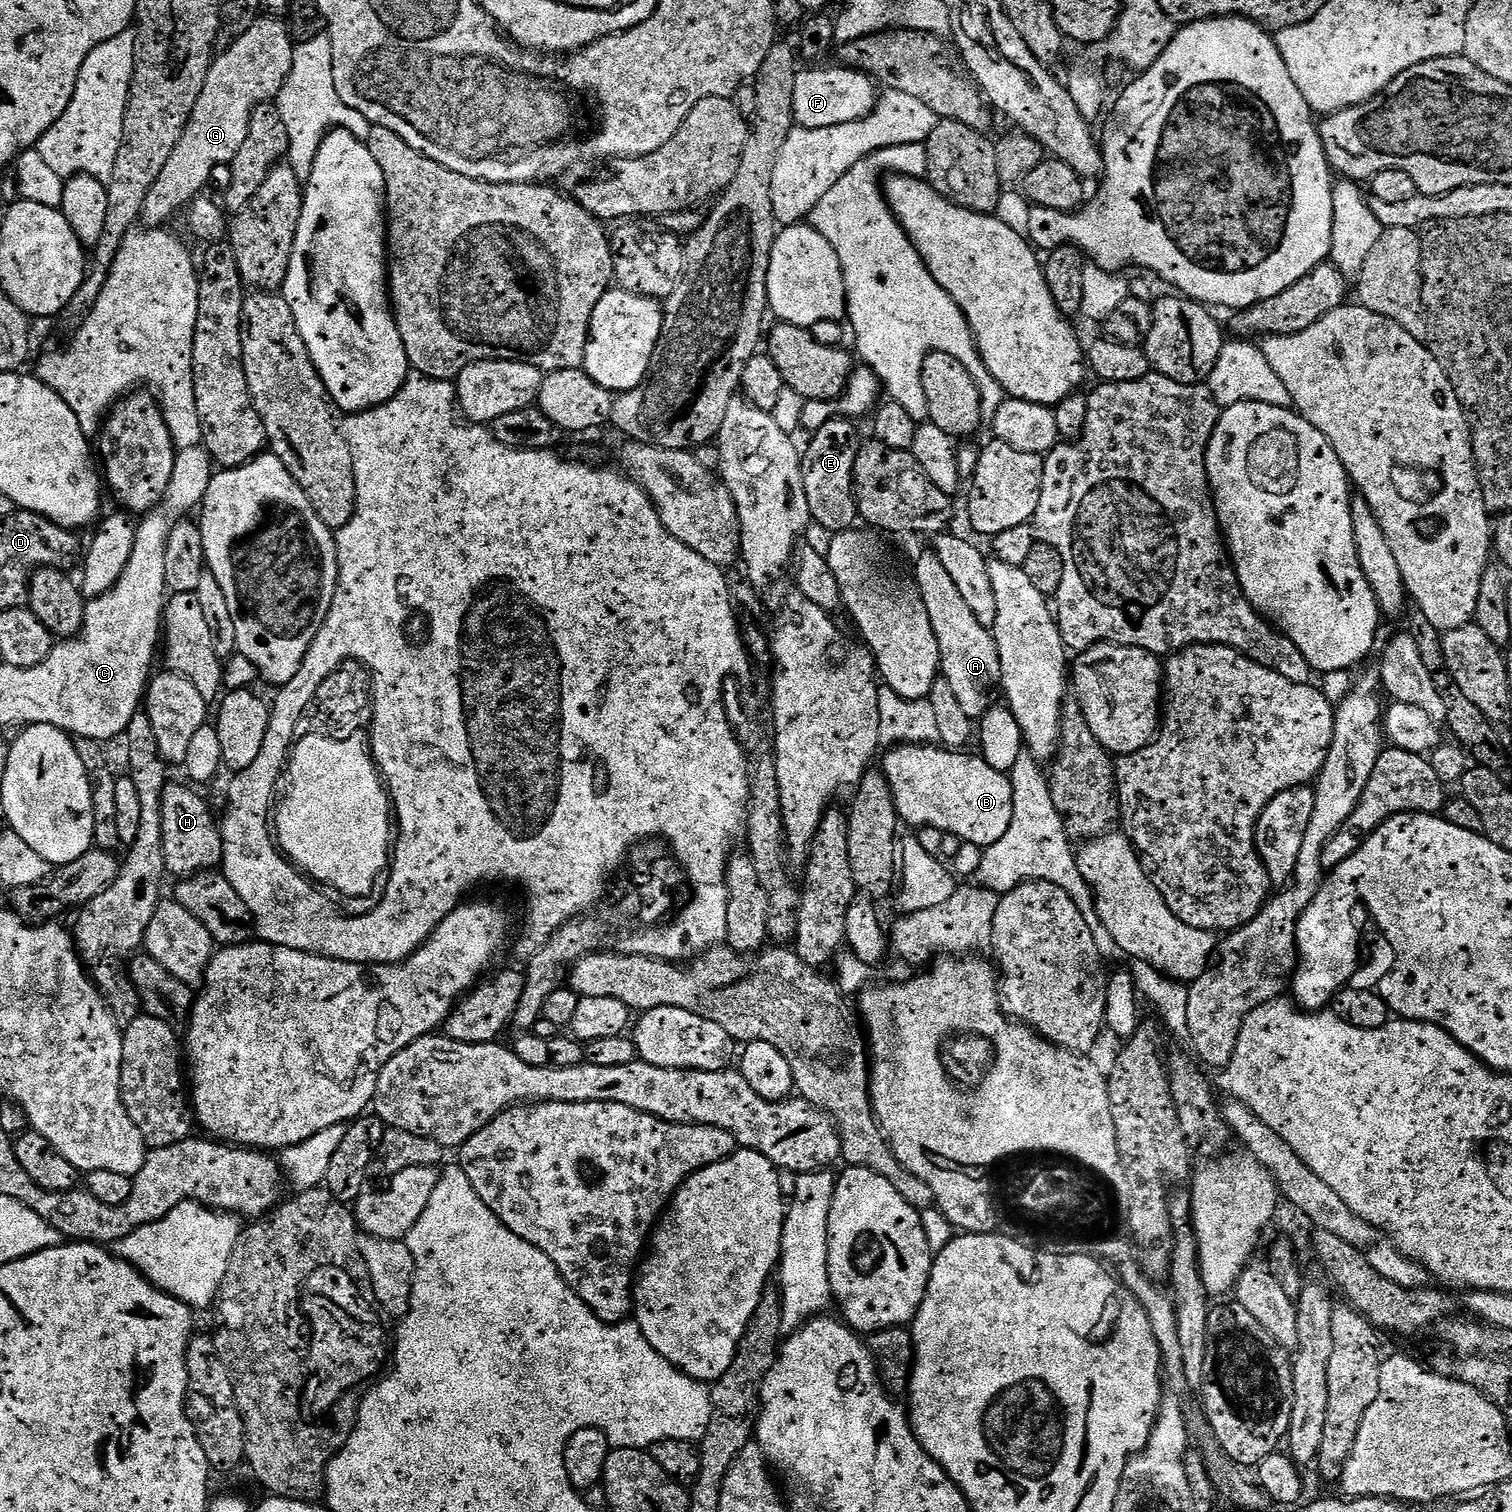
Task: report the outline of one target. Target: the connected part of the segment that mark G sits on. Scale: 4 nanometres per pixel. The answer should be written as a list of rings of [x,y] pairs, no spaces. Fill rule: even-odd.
[[[260,18],[257,19],[255,28],[247,30],[230,50],[219,53],[213,59],[210,74],[206,74],[206,86],[202,86],[202,94],[198,94],[194,114],[190,114],[190,122],[186,122],[186,130],[178,146],[174,146],[174,154],[170,154],[162,174],[158,174],[158,182],[154,182],[154,186],[150,186],[150,194],[146,194],[142,220],[149,229],[159,229],[167,220],[174,219],[179,214],[180,208],[181,212],[187,209],[189,204],[209,187],[214,166],[231,164],[238,150],[242,150],[242,142],[246,142],[254,110],[259,104],[267,104],[277,99],[283,84],[292,72],[294,56],[294,41],[287,23],[280,18]]]

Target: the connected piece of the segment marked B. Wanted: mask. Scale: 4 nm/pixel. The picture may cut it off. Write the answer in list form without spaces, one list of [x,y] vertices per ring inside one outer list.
[[[901,743],[899,747],[893,752],[883,753],[882,771],[890,782],[896,813],[905,825],[913,824],[916,830],[934,826],[949,836],[956,836],[963,843],[974,843],[982,849],[998,842],[998,838],[1010,830],[1010,822],[1014,818],[1014,790],[1009,773],[994,770],[994,766],[987,764],[983,756],[971,756],[968,750],[949,750],[931,744]]]

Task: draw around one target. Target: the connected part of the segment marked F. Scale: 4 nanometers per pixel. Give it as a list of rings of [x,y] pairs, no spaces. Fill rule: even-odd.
[[[812,66],[809,72],[804,70],[797,71],[796,81],[794,82],[794,118],[796,124],[801,128],[821,128],[822,126],[842,126],[846,122],[854,122],[866,118],[876,108],[878,103],[878,90],[877,85],[874,83],[871,76],[866,75],[865,72],[857,72],[855,68],[846,68],[843,66],[835,66],[836,68],[816,68],[820,66]]]

